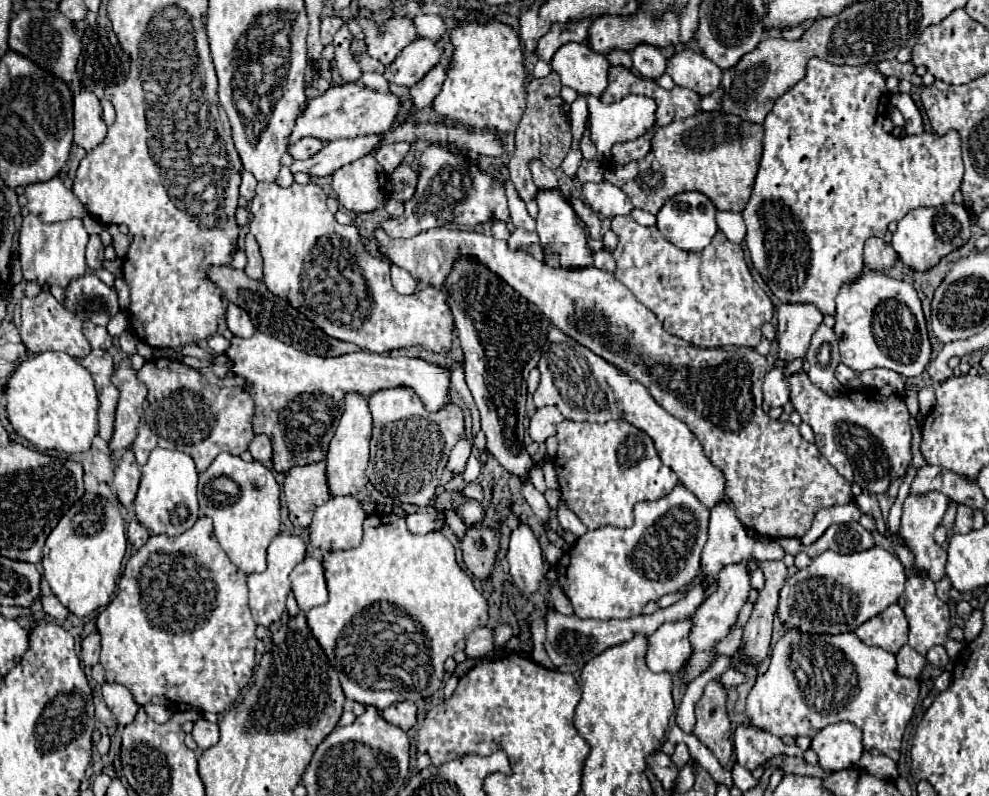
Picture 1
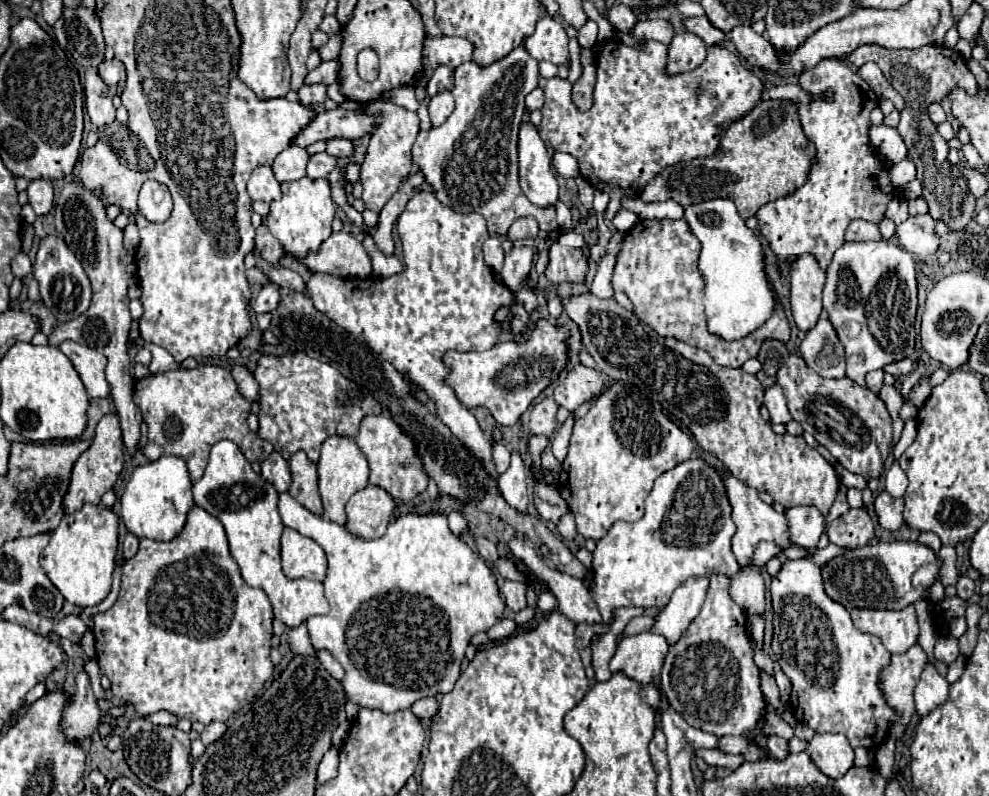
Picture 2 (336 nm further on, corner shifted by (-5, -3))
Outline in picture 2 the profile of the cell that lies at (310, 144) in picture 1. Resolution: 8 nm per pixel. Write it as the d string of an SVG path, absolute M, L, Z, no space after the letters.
M333 138L333 140L327 142L327 150L325 152L335 156L335 158L349 158L349 156L353 156L353 150L355 150L355 146L353 146L351 140Z

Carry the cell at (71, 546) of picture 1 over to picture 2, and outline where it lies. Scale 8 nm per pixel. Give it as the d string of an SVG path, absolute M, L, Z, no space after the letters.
M85 504L79 512L65 516L51 532L49 544L43 548L39 564L63 598L75 606L87 608L101 604L111 592L111 574L117 554L119 518L103 504Z

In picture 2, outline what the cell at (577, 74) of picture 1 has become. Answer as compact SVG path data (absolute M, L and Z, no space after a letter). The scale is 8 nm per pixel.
M543 16L537 22L535 32L523 40L523 46L539 62L547 60L553 64L569 66L567 42L569 38L565 34L563 24L551 16Z

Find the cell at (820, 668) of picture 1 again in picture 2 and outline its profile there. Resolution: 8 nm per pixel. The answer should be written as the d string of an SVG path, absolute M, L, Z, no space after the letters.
M787 560L771 580L771 598L775 612L775 636L771 648L775 660L781 664L781 670L793 684L791 706L795 718L809 724L815 732L839 732L847 736L853 748L875 748L883 744L889 724L895 720L895 710L887 708L879 690L879 674L883 666L889 664L889 650L877 636L855 628L845 606L827 596L821 578L821 566L811 560Z

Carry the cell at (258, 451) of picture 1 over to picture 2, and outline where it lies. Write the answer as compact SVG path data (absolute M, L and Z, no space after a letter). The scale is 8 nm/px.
M273 452L267 460L261 462L261 476L275 486L277 492L287 492L291 484L291 474L289 474L289 464L279 452Z

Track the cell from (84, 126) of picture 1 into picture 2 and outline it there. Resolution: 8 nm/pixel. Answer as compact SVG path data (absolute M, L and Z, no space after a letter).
M95 68L85 72L85 108L97 128L115 122L115 106L111 102L109 88Z

